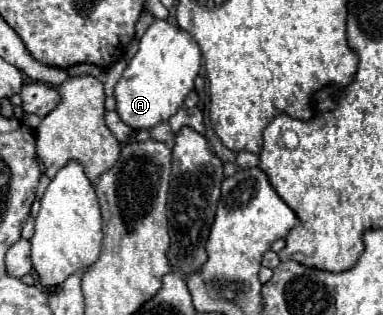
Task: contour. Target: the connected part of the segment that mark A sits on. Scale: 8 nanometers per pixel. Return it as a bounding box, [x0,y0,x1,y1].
[117,19,201,129]

